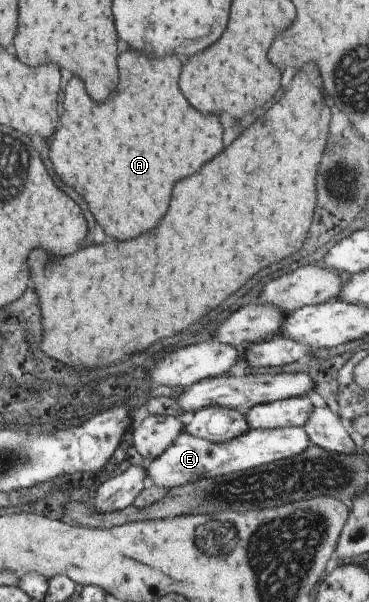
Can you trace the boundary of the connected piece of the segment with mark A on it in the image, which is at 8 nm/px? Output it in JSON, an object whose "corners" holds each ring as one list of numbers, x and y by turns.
{"corners":[[124,52,118,60,120,86,102,104,88,98,80,78,68,82,62,124,74,128,54,134,50,160,62,182,84,196,100,226,106,208,114,208,118,222,112,228,104,226,104,232,116,240,130,240,158,226,178,180,222,152,222,124,216,116,204,116,188,104,178,88,182,62,176,56,150,60,138,52]]}

